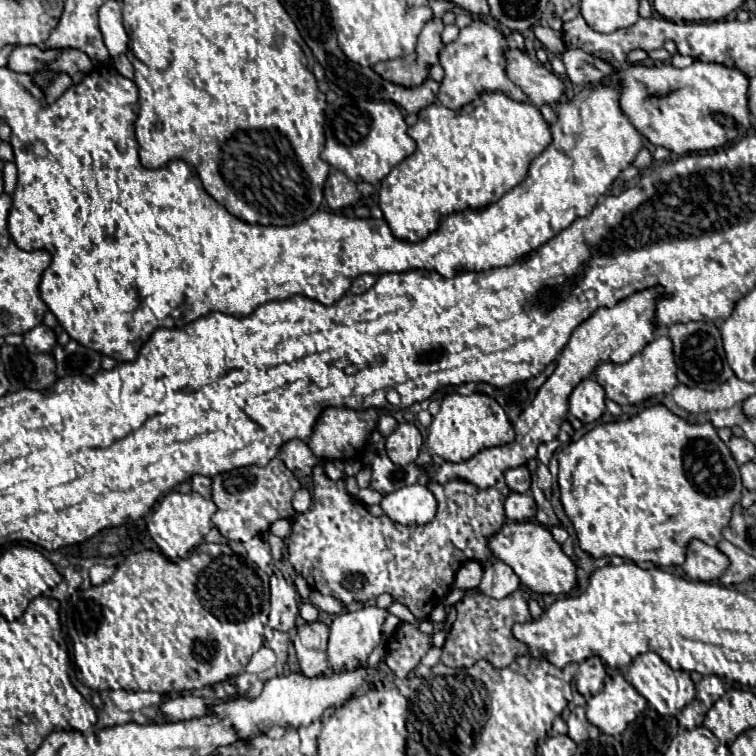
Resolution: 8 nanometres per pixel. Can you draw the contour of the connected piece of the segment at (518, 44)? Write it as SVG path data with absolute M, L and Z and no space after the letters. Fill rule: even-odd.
M474 19L468 27L460 31L456 41L444 45L444 49L440 51L440 65L444 69L444 79L440 81L438 101L448 109L460 109L486 91L502 91L510 99L526 101L522 89L516 87L506 75L506 57L504 57L506 49L524 49L524 37L520 33L502 35L488 23Z

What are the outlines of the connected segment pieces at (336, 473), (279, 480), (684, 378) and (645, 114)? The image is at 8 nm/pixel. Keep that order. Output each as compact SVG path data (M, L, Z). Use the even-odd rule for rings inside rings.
M330 460L324 463L325 473L330 477L330 479L337 481L342 479L345 475L344 473L344 463L340 460Z
M274 457L266 467L250 465L240 467L228 473L212 477L212 501L218 511L212 517L212 523L226 539L250 541L254 535L262 535L278 519L292 519L296 515L292 507L292 497L300 489L300 481L284 465L282 459Z
M688 321L688 323L676 323L666 329L666 335L670 337L674 345L674 359L676 359L676 377L682 385L688 387L702 387L702 389L716 389L728 377L734 373L730 371L720 339L720 331L712 321Z
M566 49L562 53L562 61L566 65L566 73L572 83L586 85L586 83L600 83L604 77L618 81L620 85L620 109L630 119L630 123L652 143L666 147L668 151L676 155L686 155L694 151L708 151L726 145L728 141L734 141L742 137L750 127L750 111L748 111L748 77L734 67L724 67L718 63L704 63L694 61L690 67L678 69L670 63L664 65L626 65L624 71L616 71L614 65L608 61L602 61L598 57L592 57L590 53L584 53L582 49Z

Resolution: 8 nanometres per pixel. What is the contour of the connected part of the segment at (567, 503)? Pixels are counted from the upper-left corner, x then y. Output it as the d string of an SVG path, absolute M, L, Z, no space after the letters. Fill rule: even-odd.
M652 405L642 409L638 415L626 419L626 421L612 421L612 423L600 423L596 425L592 431L588 431L582 439L570 443L566 449L562 447L558 451L558 463L560 463L560 471L558 471L558 485L560 485L560 499L564 505L564 511L568 515L568 519L572 521L580 547L590 553L592 557L604 557L604 555L618 555L624 557L628 561L652 561L654 565L660 567L670 567L670 565L682 565L684 563L684 555L686 555L686 545L692 539L700 539L708 545L716 545L722 539L722 529L728 525L730 517L732 517L732 507L740 501L740 491L742 491L742 479L740 479L740 471L738 465L730 453L730 449L726 447L726 443L718 437L716 429L712 423L688 423L686 419L674 415L670 409L666 409L664 405Z

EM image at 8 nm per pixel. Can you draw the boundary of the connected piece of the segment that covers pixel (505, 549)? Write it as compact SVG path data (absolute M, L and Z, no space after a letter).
M506 521L504 527L488 539L488 547L492 549L494 557L498 557L506 565L510 565L512 571L520 577L522 585L534 593L566 595L576 587L574 561L554 541L552 533L536 521L534 523L532 521Z

